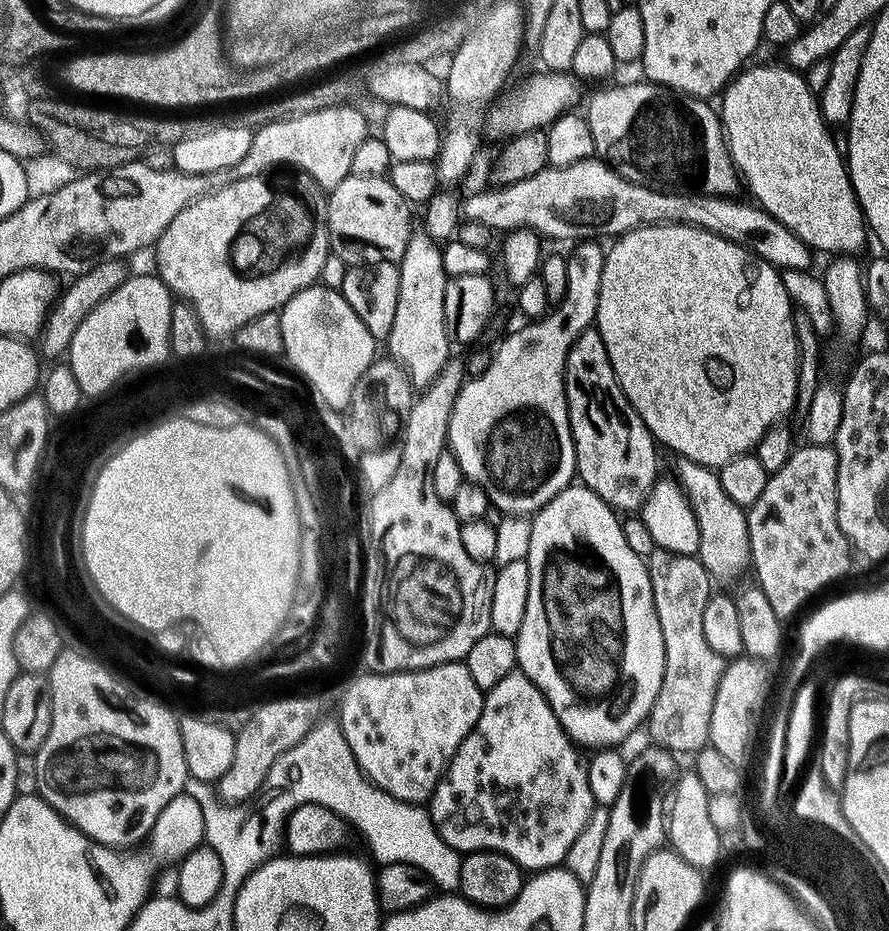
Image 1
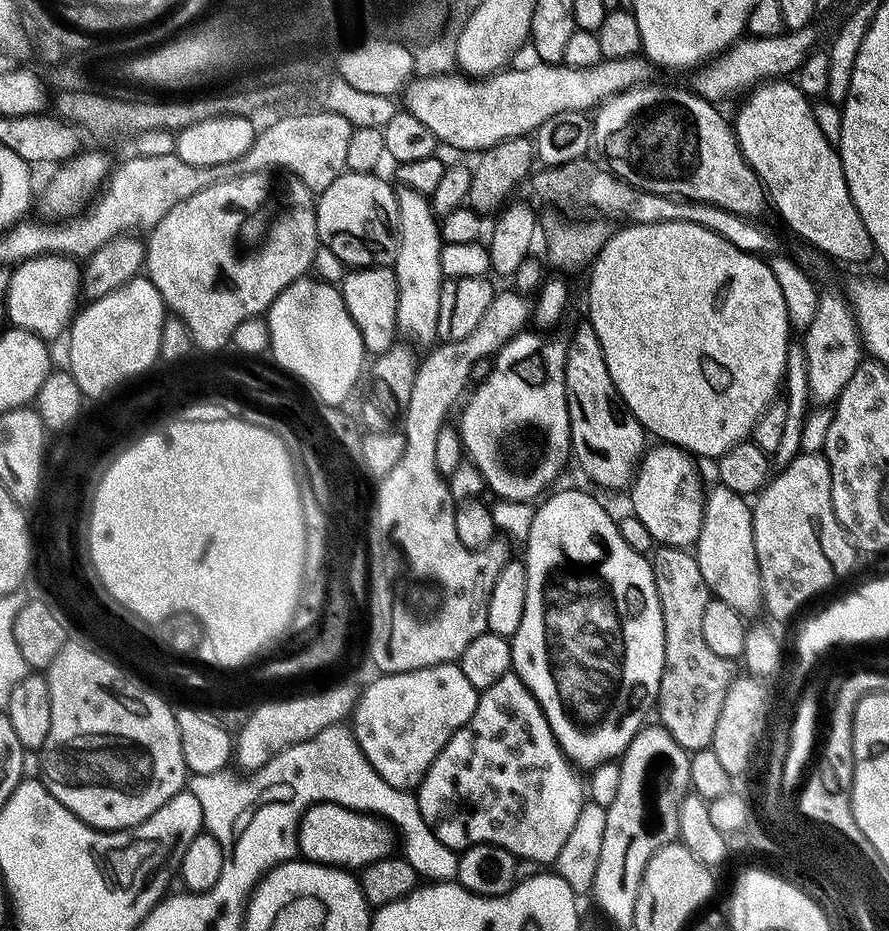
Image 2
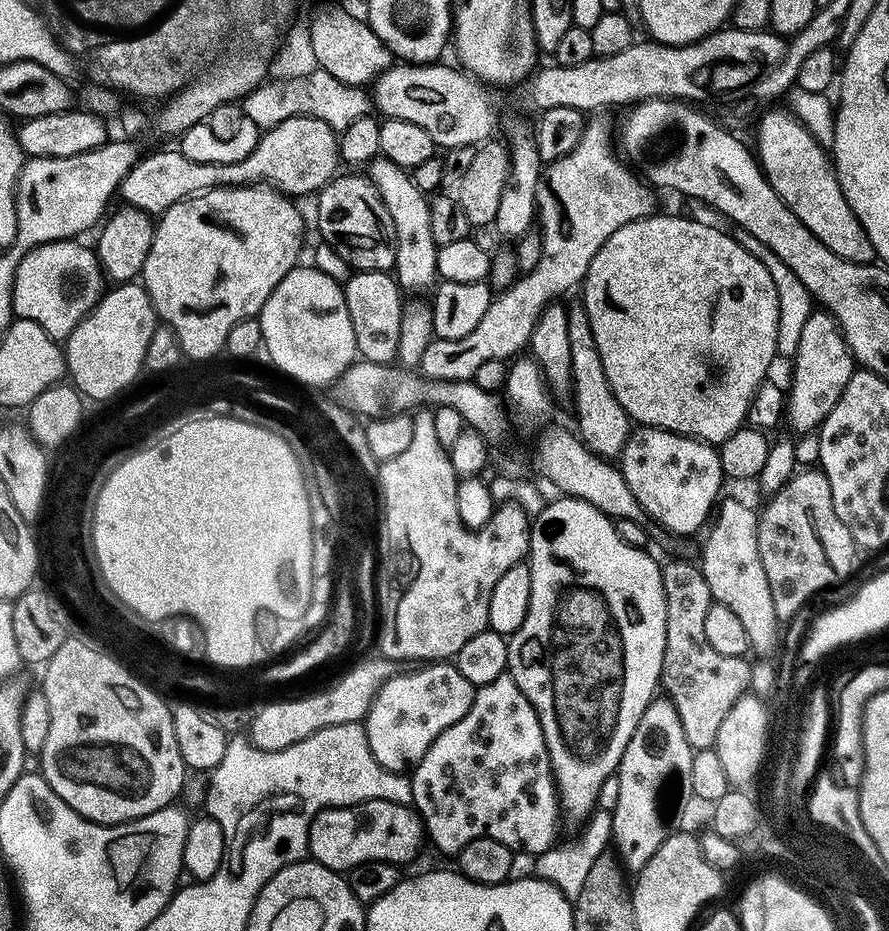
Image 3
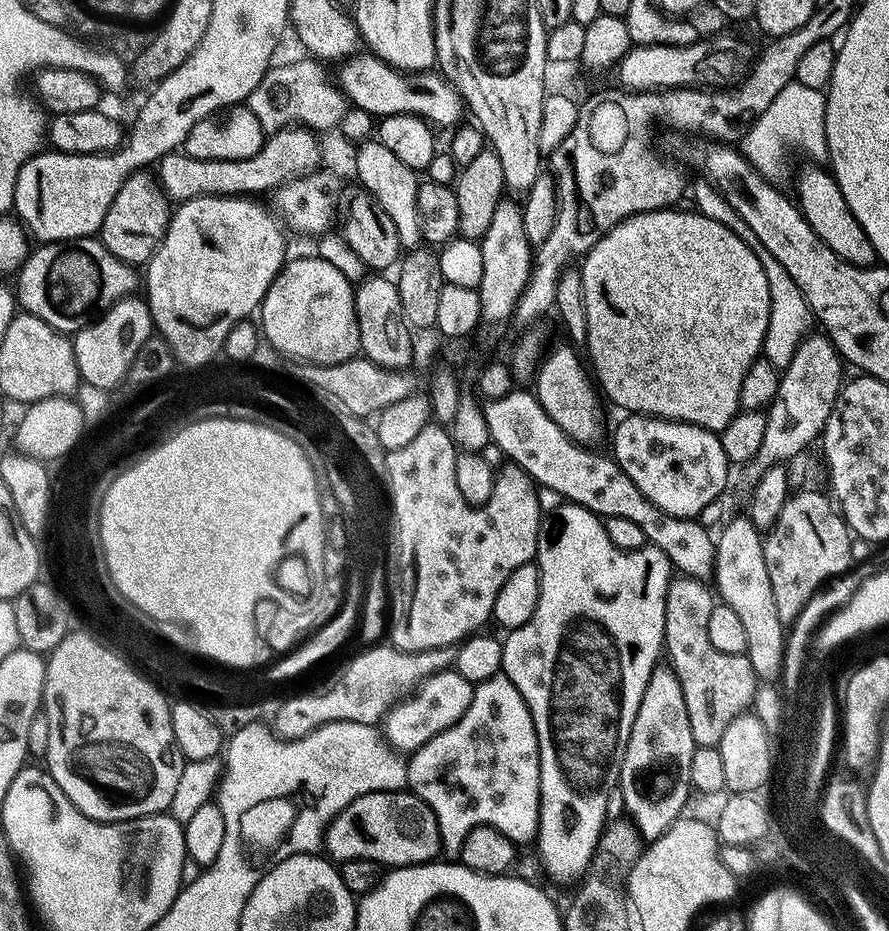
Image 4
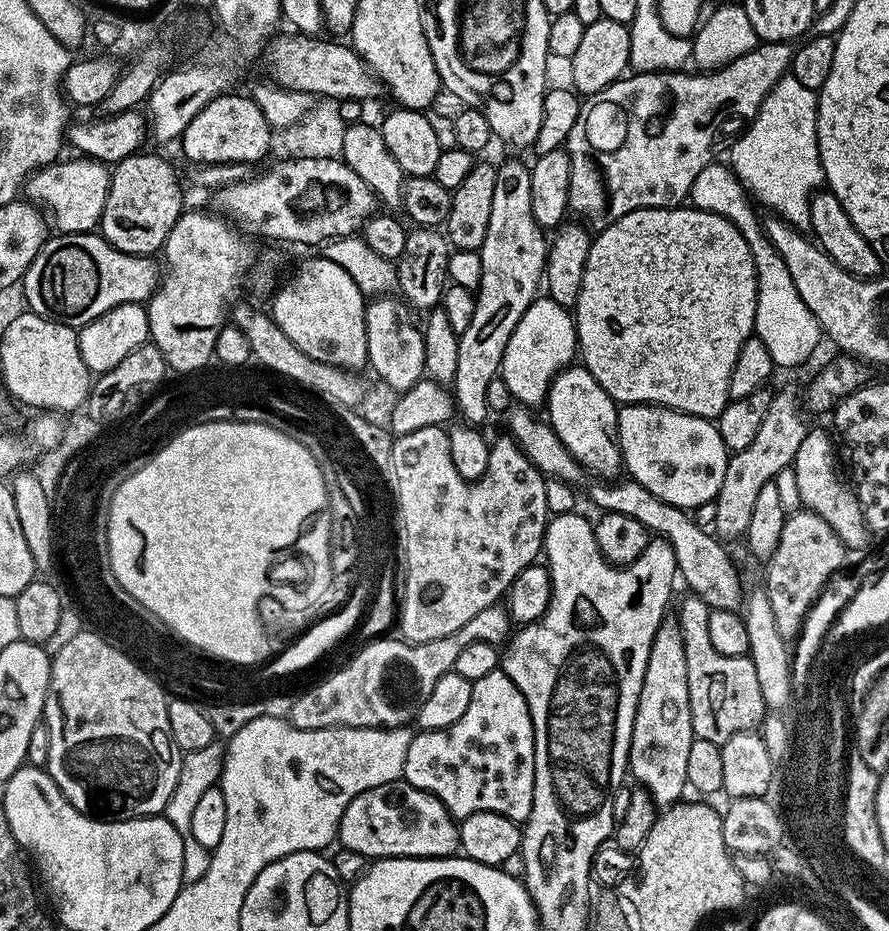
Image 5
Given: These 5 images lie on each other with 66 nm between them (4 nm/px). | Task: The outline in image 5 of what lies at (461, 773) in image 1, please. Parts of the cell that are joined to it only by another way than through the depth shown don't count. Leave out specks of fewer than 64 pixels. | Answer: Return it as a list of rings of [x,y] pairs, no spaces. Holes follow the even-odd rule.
[[[503,670],[472,681],[470,706],[451,721],[449,728],[437,732],[416,732],[406,750],[403,779],[412,788],[437,796],[453,817],[463,818],[479,812],[502,814],[517,822],[527,821],[534,802],[534,726],[526,698]]]

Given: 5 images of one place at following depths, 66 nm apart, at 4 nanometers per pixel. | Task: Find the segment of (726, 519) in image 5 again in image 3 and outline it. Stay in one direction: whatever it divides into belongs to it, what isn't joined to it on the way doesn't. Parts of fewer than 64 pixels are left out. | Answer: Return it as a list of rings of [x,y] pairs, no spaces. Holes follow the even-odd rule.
[[[813,310],[808,315],[791,364],[792,389],[789,387],[786,392],[786,424],[789,424],[796,434],[811,433],[819,429],[826,414],[834,410],[834,402],[842,398],[846,382],[850,382],[853,372],[858,368],[856,361],[852,359],[852,352],[846,346],[843,334],[840,333],[840,327],[828,311]]]

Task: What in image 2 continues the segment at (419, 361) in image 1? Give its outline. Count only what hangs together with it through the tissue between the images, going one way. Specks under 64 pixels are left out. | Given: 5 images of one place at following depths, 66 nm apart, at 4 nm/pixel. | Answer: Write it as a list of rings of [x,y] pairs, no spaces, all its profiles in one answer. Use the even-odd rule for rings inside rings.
[[[406,186],[399,187],[396,201],[400,228],[398,254],[392,265],[399,292],[396,325],[413,345],[431,345],[437,339],[438,307],[444,281],[441,270],[441,250],[444,245],[441,225],[432,210],[429,197],[418,191]]]

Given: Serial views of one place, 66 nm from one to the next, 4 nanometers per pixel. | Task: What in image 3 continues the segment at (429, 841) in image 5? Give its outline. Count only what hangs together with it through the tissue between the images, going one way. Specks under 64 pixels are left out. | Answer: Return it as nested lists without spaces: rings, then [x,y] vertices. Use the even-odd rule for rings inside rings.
[[[364,800],[361,804],[351,804],[345,808],[321,808],[312,817],[312,825],[308,828],[308,856],[331,872],[341,874],[346,874],[354,866],[371,860],[405,866],[404,864],[410,863],[419,854],[423,844],[426,844],[426,833],[419,812],[415,807],[395,800]]]

